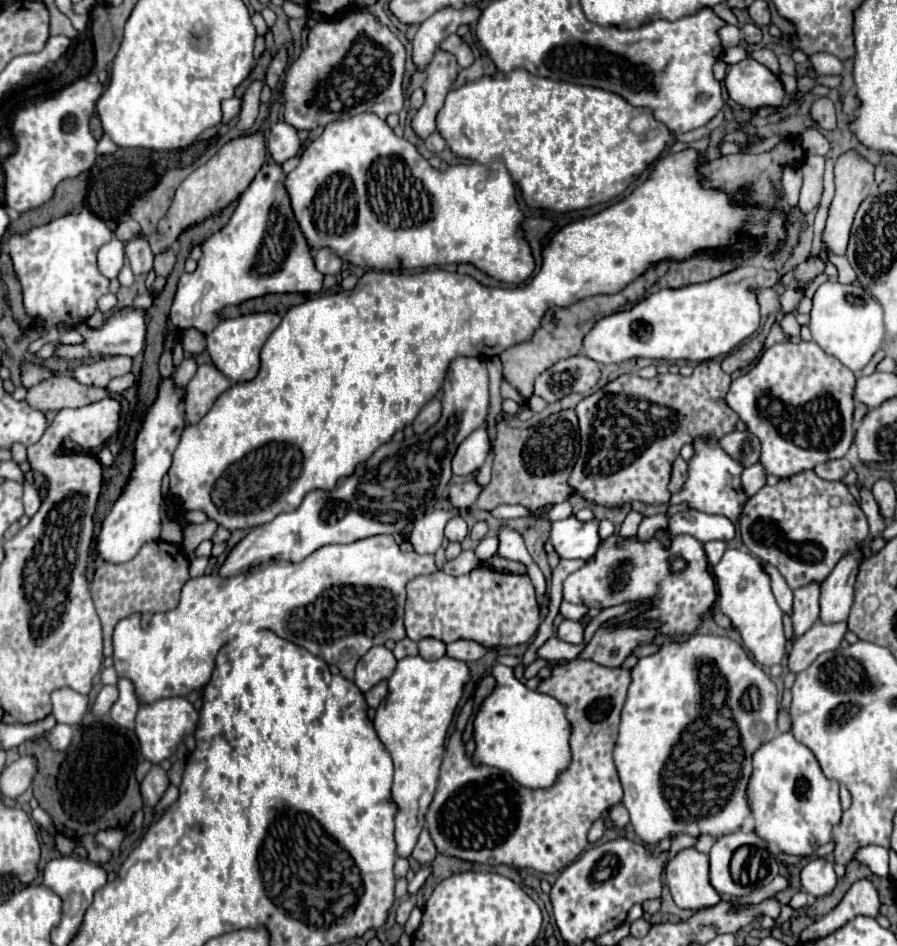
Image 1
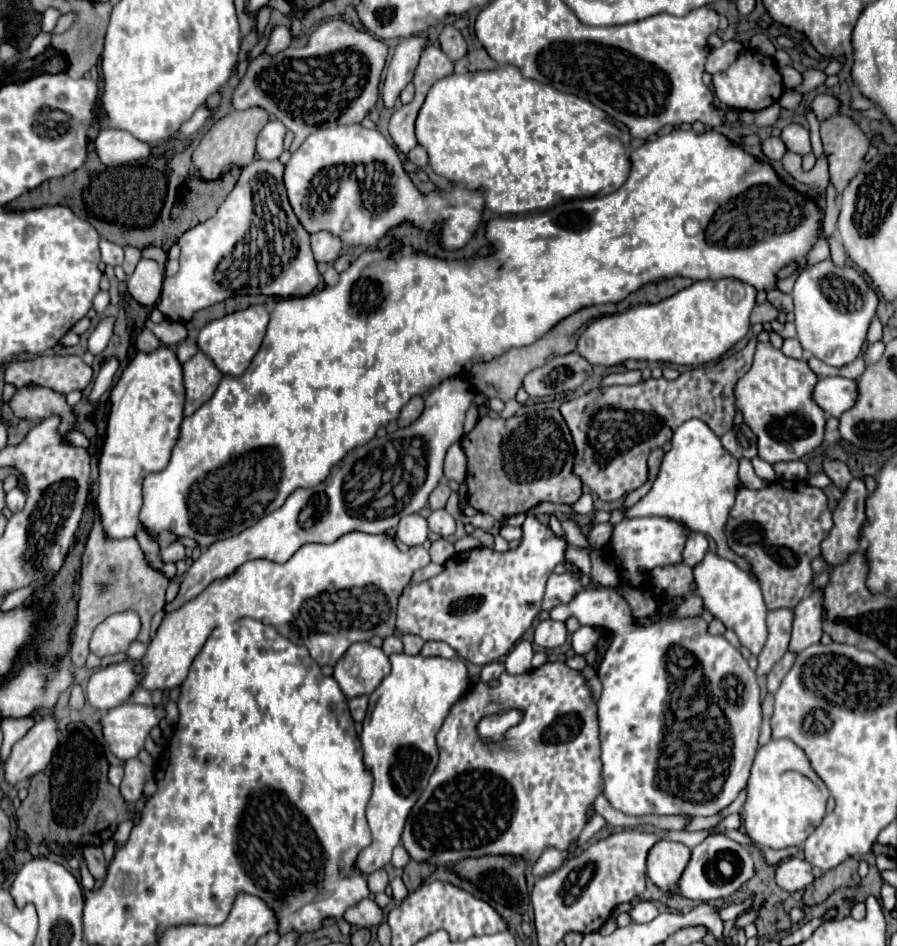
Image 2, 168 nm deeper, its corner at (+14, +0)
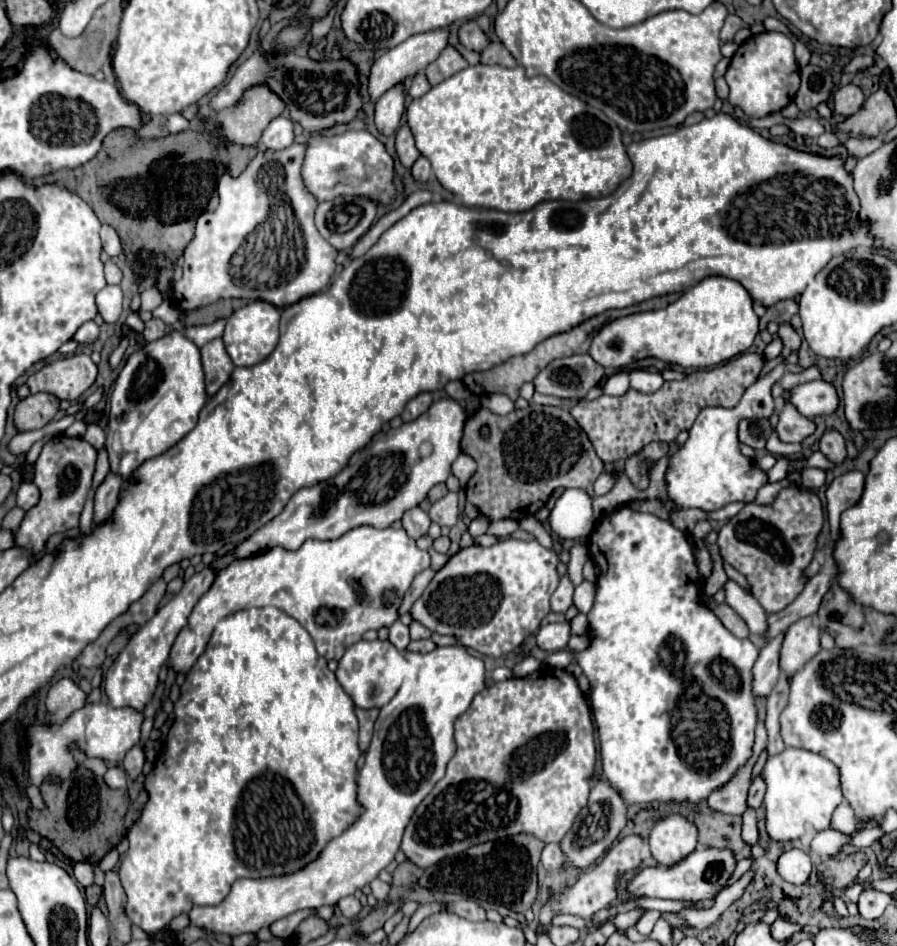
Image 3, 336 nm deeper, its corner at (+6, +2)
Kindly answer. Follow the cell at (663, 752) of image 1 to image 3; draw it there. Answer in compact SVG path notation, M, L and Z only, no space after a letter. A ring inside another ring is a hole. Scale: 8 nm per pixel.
M628 504L618 506L612 514L606 514L596 530L590 534L588 544L592 560L598 564L600 576L596 582L596 600L590 616L590 628L592 628L592 640L590 646L576 654L578 664L582 666L584 674L590 680L592 694L590 702L594 708L594 718L598 726L598 738L600 738L600 758L604 768L604 778L610 782L610 786L624 798L626 806L630 804L646 804L646 802L690 802L698 804L706 800L714 790L726 786L734 774L752 758L754 748L754 730L758 722L756 712L756 696L752 690L752 666L758 658L758 648L748 638L736 638L732 632L728 632L722 622L716 618L716 614L698 604L698 568L694 562L694 552L688 536L674 528L670 522L660 520L658 516L634 512Z

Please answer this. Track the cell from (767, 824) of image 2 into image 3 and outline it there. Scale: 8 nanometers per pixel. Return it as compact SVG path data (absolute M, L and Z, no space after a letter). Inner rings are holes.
M786 748L768 758L762 778L766 782L766 832L776 842L788 842L804 836L808 828L826 830L832 812L842 802L838 768L820 754L802 748Z

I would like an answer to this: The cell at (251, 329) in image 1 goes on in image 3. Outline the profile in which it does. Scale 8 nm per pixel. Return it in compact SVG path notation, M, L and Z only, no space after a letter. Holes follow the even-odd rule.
M256 300L236 310L226 320L226 328L222 336L226 352L232 358L234 366L254 366L262 362L278 344L278 322L280 322L280 308L264 300Z

